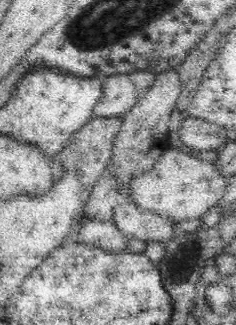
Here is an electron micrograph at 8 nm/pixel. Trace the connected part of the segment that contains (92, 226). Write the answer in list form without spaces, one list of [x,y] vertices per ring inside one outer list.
[[[86,217],[78,230],[77,242],[107,251],[124,251],[130,239],[113,222],[96,221]]]

